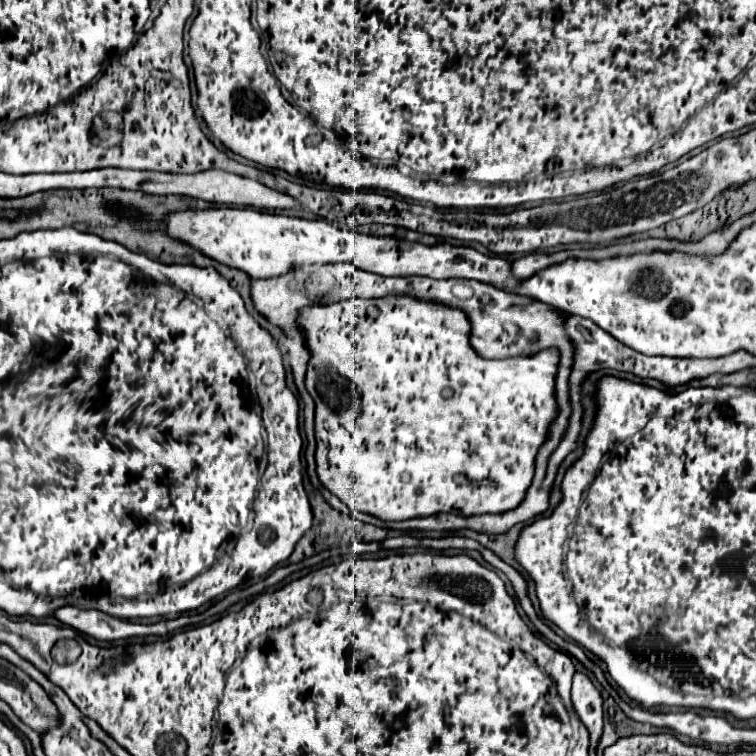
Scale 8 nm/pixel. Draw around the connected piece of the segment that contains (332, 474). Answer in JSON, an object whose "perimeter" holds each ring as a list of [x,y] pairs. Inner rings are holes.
{"perimeter":[[[384,296],[372,300],[354,298],[352,304],[336,302],[324,306],[308,306],[308,308],[300,308],[300,314],[296,314],[296,322],[302,328],[304,346],[310,352],[308,368],[306,368],[306,384],[310,396],[316,402],[316,416],[314,416],[316,472],[322,486],[328,488],[334,496],[338,496],[352,512],[372,514],[384,522],[392,522],[392,520],[402,522],[410,518],[434,516],[440,512],[450,514],[452,510],[454,512],[458,510],[462,516],[502,514],[520,506],[534,478],[534,460],[538,448],[548,438],[550,424],[558,416],[558,402],[556,402],[556,372],[560,362],[558,348],[546,348],[532,356],[486,360],[482,356],[476,356],[476,350],[470,346],[472,328],[468,316],[462,310],[444,308],[442,304],[428,304],[426,300],[412,296]],[[352,474],[356,476],[356,482],[350,480]]]}

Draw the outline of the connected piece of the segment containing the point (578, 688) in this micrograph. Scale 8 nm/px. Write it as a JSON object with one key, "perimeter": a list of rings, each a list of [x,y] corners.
{"perimeter":[[[576,672],[572,681],[572,703],[580,720],[590,732],[590,738],[602,736],[602,696],[592,684],[592,680]]]}

